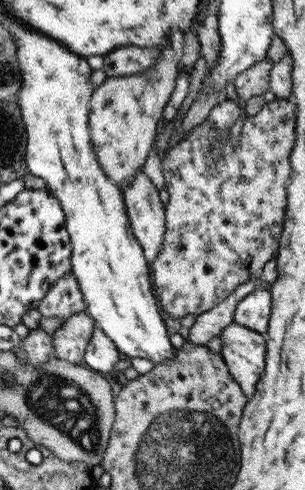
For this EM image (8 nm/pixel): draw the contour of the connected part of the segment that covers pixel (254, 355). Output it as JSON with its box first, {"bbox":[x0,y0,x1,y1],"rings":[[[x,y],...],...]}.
{"bbox":[219,322,265,396],"rings":[[[231,322],[219,335],[222,346],[219,355],[228,372],[247,396],[253,395],[255,384],[262,376],[265,340],[262,334]]]}

